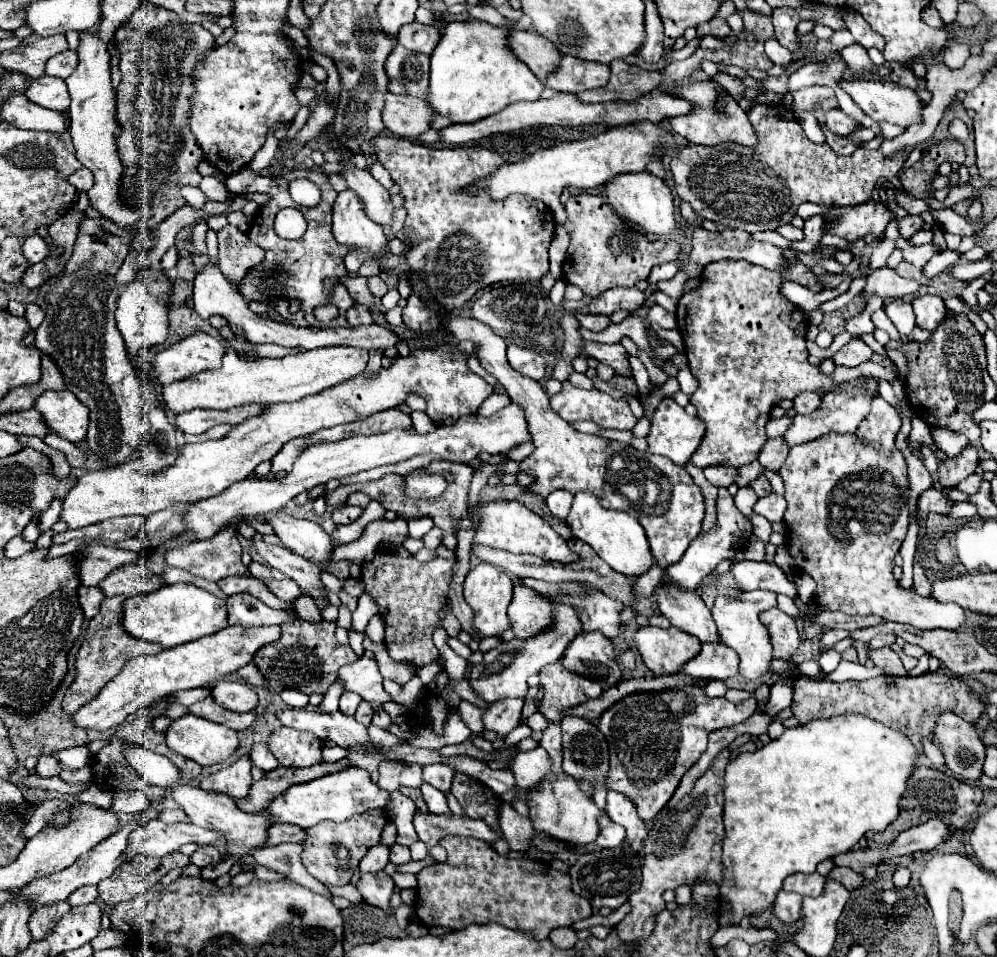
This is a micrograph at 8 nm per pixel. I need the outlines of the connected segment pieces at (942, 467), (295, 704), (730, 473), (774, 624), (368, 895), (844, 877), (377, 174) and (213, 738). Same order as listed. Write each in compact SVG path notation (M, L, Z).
M966 446L958 456L948 458L946 462L938 464L940 484L958 484L960 480L968 478L974 468L978 466L978 452L972 446Z
M282 692L280 696L292 708L306 708L308 706L308 696L304 692Z
M722 464L722 466L708 466L704 468L704 476L706 480L716 486L716 488L722 488L722 486L730 486L734 484L734 480L738 478L738 468L730 466L730 464Z
M778 608L760 612L760 620L762 624L766 624L770 632L770 640L774 646L774 658L790 660L800 646L800 634L798 634L796 622Z
M376 872L370 876L362 876L358 880L358 892L364 896L364 900L372 906L378 906L382 910L390 910L390 896L394 892L394 882L386 872Z
M832 868L832 872L828 874L832 880L838 880L840 884L844 884L850 892L852 890L856 890L856 888L860 888L862 884L864 884L864 876L862 874L856 874L854 870L850 870L850 868Z
M374 162L368 170L370 170L370 174L372 174L372 176L374 176L374 178L376 178L376 180L386 188L386 190L390 190L390 188L394 186L394 182L392 182L392 178L390 178L388 170L386 170L380 162Z
M188 714L188 716L172 722L172 726L166 730L166 744L176 754L180 754L188 760L194 760L196 764L200 764L204 768L226 762L240 748L238 734L234 730L230 730L226 726L220 726L220 724L214 724L214 722L208 722L208 720L198 718L194 714Z

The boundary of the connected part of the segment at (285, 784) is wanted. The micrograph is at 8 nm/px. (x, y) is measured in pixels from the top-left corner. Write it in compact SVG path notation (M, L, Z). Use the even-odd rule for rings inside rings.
M342 758L342 760L334 762L334 764L328 764L328 762L314 764L310 768L278 766L276 770L266 772L266 776L262 780L254 782L250 786L248 796L242 798L242 800L236 800L236 804L244 812L262 812L262 810L266 810L270 806L270 800L274 800L274 796L280 796L292 784L304 784L304 782L310 782L314 778L322 778L326 774L340 772L344 768L350 768L348 758Z

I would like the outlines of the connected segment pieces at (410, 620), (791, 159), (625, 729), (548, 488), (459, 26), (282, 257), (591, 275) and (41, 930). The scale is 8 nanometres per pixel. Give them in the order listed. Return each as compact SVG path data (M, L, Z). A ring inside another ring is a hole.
M442 544L436 548L436 558L432 562L418 562L414 556L400 558L386 552L376 552L374 562L364 564L362 580L366 584L366 594L378 602L380 614L386 620L384 644L394 660L410 662L416 668L436 662L438 650L432 642L432 632L440 622L438 612L442 610L442 600L448 596L454 562L454 552Z
M756 104L748 114L752 126L758 134L756 148L744 148L734 144L722 146L694 146L686 144L678 148L676 156L670 162L674 190L680 200L688 202L698 216L708 218L712 222L736 224L742 222L742 228L748 232L766 232L776 230L782 224L790 224L796 216L796 208L802 202L814 202L822 206L856 206L870 200L872 190L880 178L892 180L904 166L908 152L898 152L898 156L882 156L878 150L856 150L852 156L838 156L828 144L814 144L806 138L800 122L788 120L786 106L770 106L770 104Z
M688 686L678 692L642 692L630 694L606 710L598 722L598 730L610 744L610 772L606 774L606 790L616 790L630 800L644 822L668 804L682 776L698 762L706 750L708 734L744 722L756 712L754 698L732 704L724 698L708 698L704 688Z
M452 316L444 322L444 326L448 326L456 340L474 342L476 356L480 358L484 370L490 372L504 386L512 402L524 410L534 442L534 452L520 462L520 470L534 476L530 490L542 498L550 496L554 490L566 490L570 494L586 490L598 496L604 508L622 510L634 516L646 530L650 550L662 570L664 580L668 566L676 564L684 556L692 538L698 536L704 520L704 496L690 474L664 456L638 452L630 444L576 432L566 420L552 412L550 396L544 392L540 382L518 374L508 364L506 340L494 334L486 324L474 318Z
M468 20L468 22L450 22L446 25L442 40L438 48L432 52L432 70L430 70L430 94L426 102L434 108L436 114L448 116L452 122L476 122L486 116L498 114L512 102L520 100L538 100L544 86L538 78L530 72L530 68L514 56L508 46L508 36L514 28L508 24L494 26L482 20Z
M242 168L242 172L236 172L234 176L230 176L226 180L226 188L234 188L234 192L268 192L272 196L272 200L258 210L258 216L252 218L250 230L248 230L248 238L252 242L256 242L260 248L264 248L266 258L262 264L258 264L244 280L240 286L240 294L250 302L250 300L260 300L260 302L274 302L276 298L298 298L302 302L302 310L304 310L304 318L310 322L312 328L328 328L328 324L318 322L314 318L314 310L318 306L328 306L334 304L338 308L338 316L334 318L334 326L346 326L346 310L354 304L354 300L350 298L348 290L344 284L338 284L334 288L334 296L328 298L324 294L322 288L322 278L326 276L346 276L348 270L344 266L344 256L352 250L346 248L342 244L338 244L334 240L332 234L332 204L336 198L336 190L332 188L332 184L328 182L328 176L324 176L318 170L306 170L306 168L294 168L286 174L280 176L256 176L250 168ZM294 176L304 176L308 180L312 180L314 184L320 186L322 190L322 202L316 208L304 208L304 218L308 220L308 232L304 234L304 238L300 240L282 240L274 234L274 216L278 214L278 210L282 208L290 208L294 206L294 200L290 198L288 192L288 182L294 180Z
M586 192L578 194L578 196L570 196L568 202L564 204L564 208L568 212L568 220L566 220L566 224L562 224L562 228L566 228L570 238L572 238L566 260L564 260L564 280L578 286L584 294L598 296L608 288L634 286L638 280L646 280L654 266L664 264L664 262L672 262L680 254L680 244L678 242L674 242L674 240L650 240L638 228L628 226L610 208L606 198L602 198L602 196L594 196L594 194L586 194Z
M58 902L58 904L52 904L52 906L42 906L38 908L32 918L30 918L30 932L32 932L32 938L34 940L42 940L46 938L52 928L56 926L56 920L60 916L64 916L66 912L70 910L70 904L66 902Z

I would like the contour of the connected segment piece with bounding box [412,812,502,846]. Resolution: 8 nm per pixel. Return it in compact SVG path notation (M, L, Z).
M414 812L414 828L418 838L426 846L436 846L444 836L472 836L484 842L494 842L502 838L502 834L494 832L482 820L472 820L466 816L434 816L430 812Z

